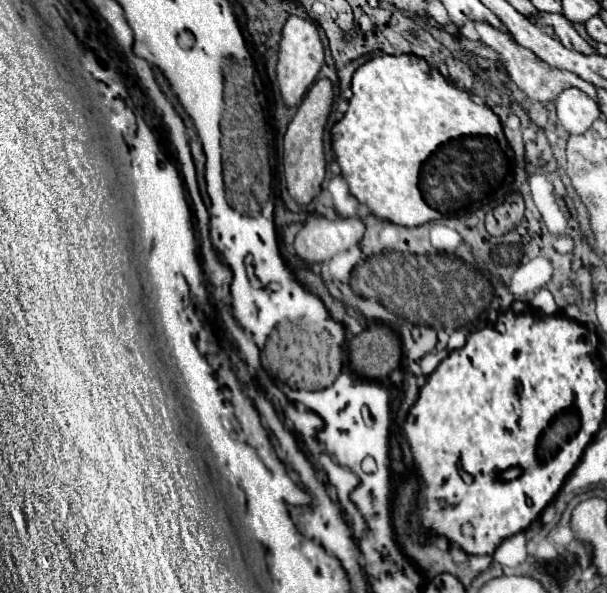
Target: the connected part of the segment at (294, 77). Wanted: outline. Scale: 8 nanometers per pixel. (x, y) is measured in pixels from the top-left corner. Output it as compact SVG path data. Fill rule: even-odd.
M290 16L284 24L284 30L282 30L278 68L276 68L280 92L282 92L282 98L288 106L298 106L302 102L306 90L316 80L316 74L320 72L322 64L324 64L324 46L322 46L316 24L300 18L300 16Z

